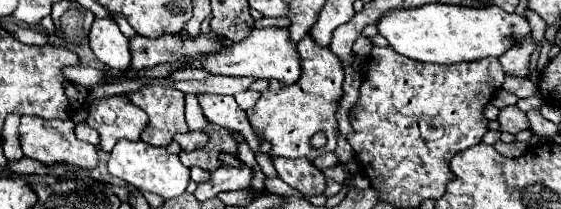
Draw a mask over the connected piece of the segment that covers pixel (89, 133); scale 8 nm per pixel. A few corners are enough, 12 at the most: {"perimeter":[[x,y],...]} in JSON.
{"perimeter":[[88,124],[76,126],[76,136],[82,142],[98,146],[98,132]]}

